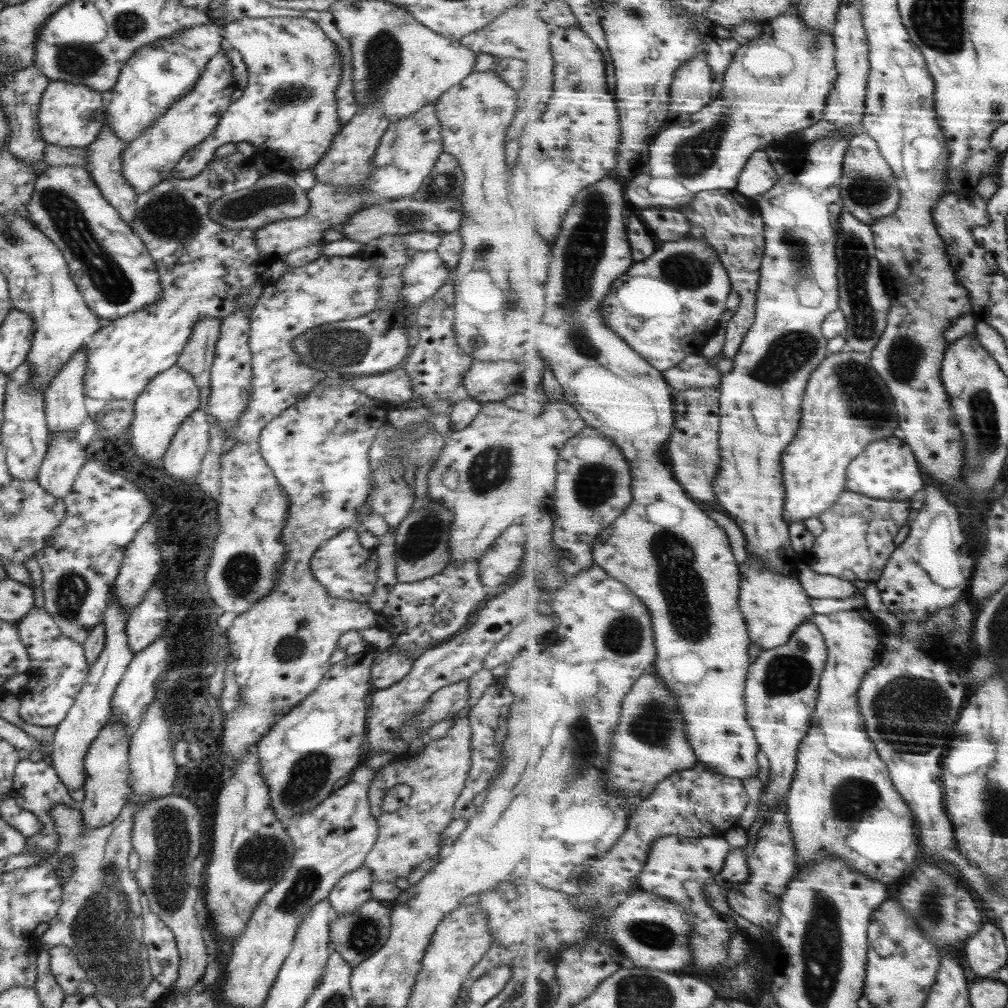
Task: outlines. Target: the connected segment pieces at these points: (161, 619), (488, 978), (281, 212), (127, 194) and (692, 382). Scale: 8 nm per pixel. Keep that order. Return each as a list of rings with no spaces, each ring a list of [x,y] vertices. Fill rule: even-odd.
[[[153,584],[145,599],[129,614],[125,631],[132,652],[144,650],[163,636],[164,624],[168,620],[164,598],[160,585]]]
[[[500,966],[488,974],[483,974],[478,980],[474,980],[468,996],[472,1002],[473,1007],[479,1007],[498,996],[508,981],[512,978],[513,972],[506,966]]]
[[[276,169],[267,175],[261,175],[251,189],[231,192],[212,202],[208,217],[226,228],[256,230],[264,228],[266,223],[298,220],[306,216],[308,210],[310,210],[310,200],[307,191],[295,183],[293,174]]]
[[[105,115],[105,122],[100,131],[100,134],[96,137],[96,140],[92,141],[90,146],[86,147],[87,150],[87,166],[85,170],[90,173],[90,176],[94,179],[96,186],[101,190],[104,199],[113,206],[113,208],[120,214],[120,217],[132,228],[132,219],[136,215],[136,198],[137,194],[134,189],[129,186],[128,181],[123,177],[122,171],[122,155],[126,150],[127,143],[122,142],[118,138],[111,126],[107,124],[107,115]]]
[[[693,354],[683,363],[663,372],[675,392],[702,387],[720,388],[727,374],[720,372],[716,365],[712,367],[704,354]]]

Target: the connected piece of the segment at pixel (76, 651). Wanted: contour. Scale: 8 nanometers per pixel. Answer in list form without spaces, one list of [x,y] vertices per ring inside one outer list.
[[[34,605],[17,624],[19,640],[26,647],[30,664],[27,670],[28,684],[19,695],[20,719],[42,728],[58,726],[74,704],[80,688],[84,686],[89,663],[86,662],[83,646],[68,638],[44,608]]]

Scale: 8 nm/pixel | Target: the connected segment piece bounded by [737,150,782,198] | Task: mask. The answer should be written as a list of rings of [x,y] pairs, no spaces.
[[[765,150],[755,153],[747,163],[737,189],[753,198],[771,191],[782,180]]]

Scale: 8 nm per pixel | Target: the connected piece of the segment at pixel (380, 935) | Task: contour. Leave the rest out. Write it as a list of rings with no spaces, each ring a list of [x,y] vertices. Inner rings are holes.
[[[370,899],[361,904],[351,915],[336,914],[329,927],[330,946],[339,952],[348,964],[349,970],[355,969],[358,964],[378,952],[388,940],[391,931],[391,902]]]

